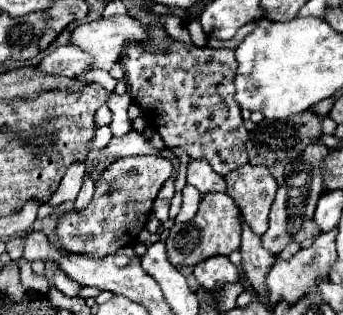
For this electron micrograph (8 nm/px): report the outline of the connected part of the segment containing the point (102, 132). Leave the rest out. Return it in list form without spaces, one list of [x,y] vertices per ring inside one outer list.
[[[100,127],[100,129],[96,131],[96,137],[90,141],[90,149],[94,151],[94,149],[106,147],[112,137],[114,137],[114,135],[112,135],[112,129],[110,129],[110,127]]]

